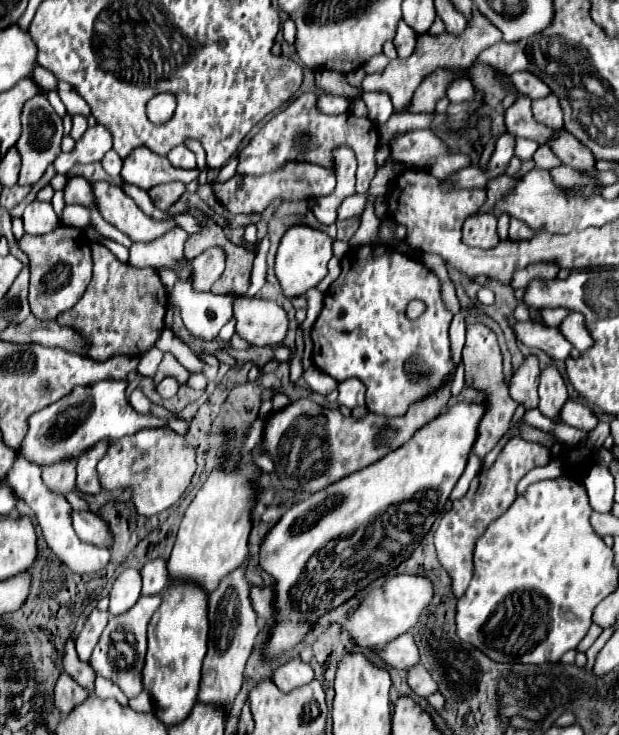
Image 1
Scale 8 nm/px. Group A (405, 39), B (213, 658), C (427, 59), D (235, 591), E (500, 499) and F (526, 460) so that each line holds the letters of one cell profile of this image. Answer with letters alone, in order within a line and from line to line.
A
B D
C
E F

